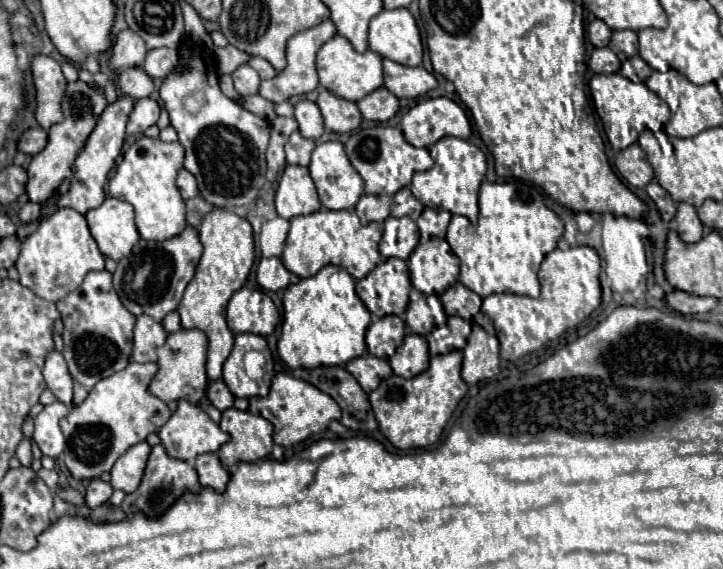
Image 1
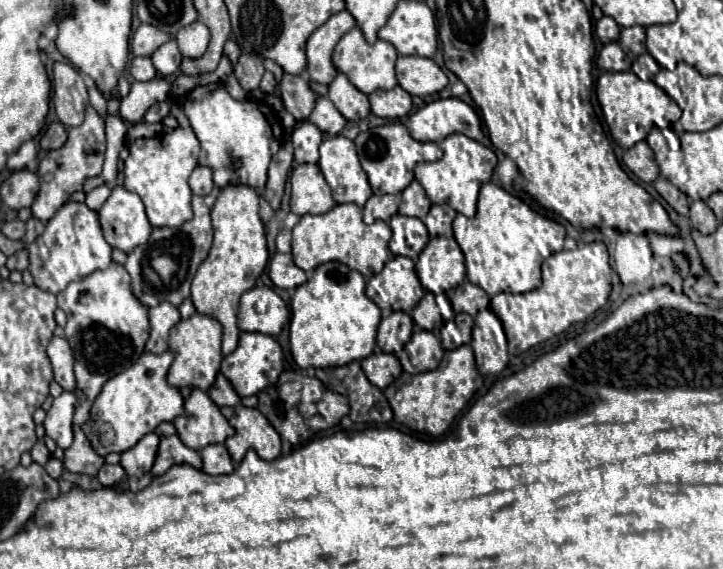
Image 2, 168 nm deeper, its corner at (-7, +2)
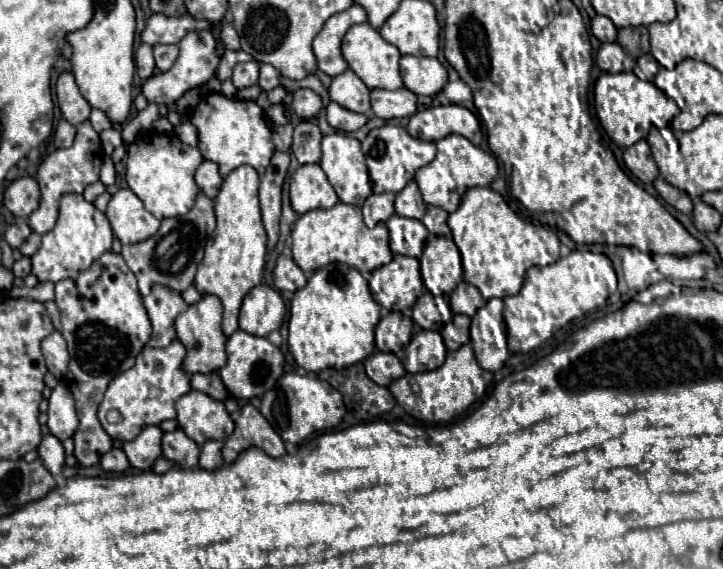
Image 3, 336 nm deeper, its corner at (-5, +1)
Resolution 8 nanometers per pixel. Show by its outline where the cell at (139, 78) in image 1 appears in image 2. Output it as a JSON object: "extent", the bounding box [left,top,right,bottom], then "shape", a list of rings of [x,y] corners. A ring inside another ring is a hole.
{"extent":[130,57,156,81],"shape":[[[134,57],[130,73],[136,81],[150,81],[156,77],[156,69],[154,69],[150,57]]]}

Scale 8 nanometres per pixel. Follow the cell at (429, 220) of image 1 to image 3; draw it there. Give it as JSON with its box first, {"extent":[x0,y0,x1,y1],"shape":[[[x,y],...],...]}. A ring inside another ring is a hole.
{"extent":[422,206,450,236],"shape":[[[428,206],[428,212],[426,216],[422,218],[424,226],[428,228],[430,234],[438,234],[438,236],[450,236],[450,228],[446,224],[446,218],[448,218],[448,212],[442,210],[442,208],[436,208],[436,206]]]}

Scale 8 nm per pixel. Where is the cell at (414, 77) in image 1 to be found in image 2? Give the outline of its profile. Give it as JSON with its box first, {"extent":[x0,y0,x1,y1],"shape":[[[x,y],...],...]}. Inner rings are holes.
{"extent":[396,55,448,95],"shape":[[[406,55],[396,61],[396,77],[410,95],[432,95],[448,85],[446,73],[428,57]]]}

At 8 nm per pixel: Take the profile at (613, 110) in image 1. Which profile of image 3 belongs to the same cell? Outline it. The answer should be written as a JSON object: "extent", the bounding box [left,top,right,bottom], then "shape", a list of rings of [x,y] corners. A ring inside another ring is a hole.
{"extent":[594,72,680,148],"shape":[[[634,72],[600,74],[594,86],[594,106],[596,106],[596,114],[602,128],[620,148],[628,148],[636,144],[638,140],[644,140],[652,126],[656,128],[668,126],[672,118],[680,112],[680,108],[676,106],[672,98],[660,92],[652,82],[640,80]]]}

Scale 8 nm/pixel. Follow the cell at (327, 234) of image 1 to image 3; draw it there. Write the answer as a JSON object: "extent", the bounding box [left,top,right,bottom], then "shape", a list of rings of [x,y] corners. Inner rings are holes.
{"extent":[292,202,392,274],"shape":[[[342,202],[328,210],[310,210],[302,214],[292,228],[292,258],[306,274],[330,262],[342,262],[366,274],[392,260],[392,252],[388,250],[388,228],[384,222],[378,222],[370,230],[362,222],[360,208]]]}

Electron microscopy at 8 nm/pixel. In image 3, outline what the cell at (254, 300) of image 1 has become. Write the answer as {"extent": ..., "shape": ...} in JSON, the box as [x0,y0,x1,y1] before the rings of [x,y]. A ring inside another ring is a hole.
{"extent":[240,284,286,336],"shape":[[[260,284],[244,296],[240,308],[240,330],[256,336],[268,336],[272,330],[282,326],[284,314],[286,306],[282,296],[274,288]]]}

